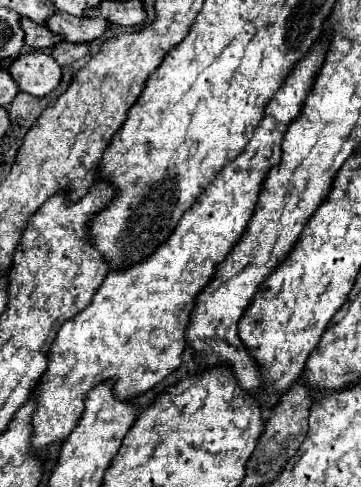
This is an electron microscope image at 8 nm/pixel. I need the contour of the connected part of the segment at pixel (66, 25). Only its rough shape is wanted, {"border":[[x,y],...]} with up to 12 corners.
{"border":[[64,12],[46,26],[74,44],[104,36],[108,20],[76,18]]}

